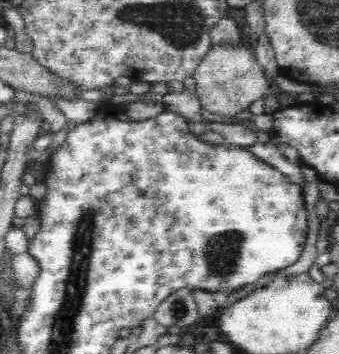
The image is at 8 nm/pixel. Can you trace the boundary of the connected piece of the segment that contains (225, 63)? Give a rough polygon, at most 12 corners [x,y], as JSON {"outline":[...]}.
{"outline":[[212,47],[196,67],[201,110],[227,118],[271,92],[254,53]]}

